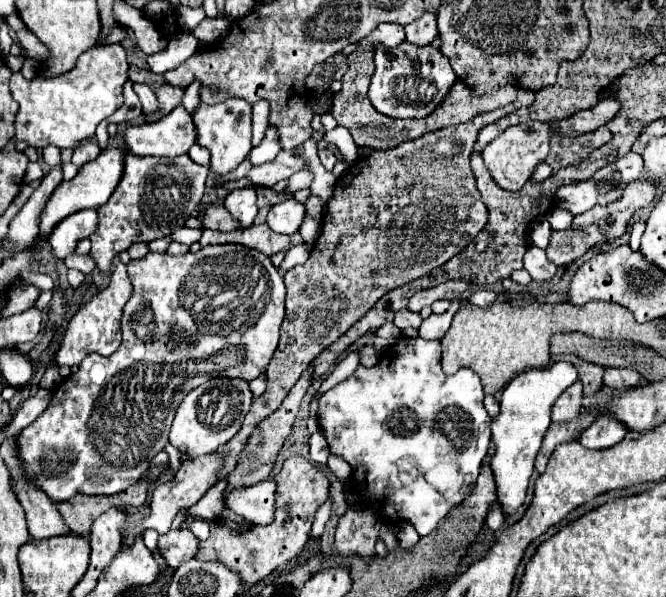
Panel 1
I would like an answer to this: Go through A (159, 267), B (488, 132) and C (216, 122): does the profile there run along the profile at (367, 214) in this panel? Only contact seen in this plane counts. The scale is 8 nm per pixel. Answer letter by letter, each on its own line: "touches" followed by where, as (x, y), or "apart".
A: touches (281, 323)
B: touches (478, 134)
C: apart

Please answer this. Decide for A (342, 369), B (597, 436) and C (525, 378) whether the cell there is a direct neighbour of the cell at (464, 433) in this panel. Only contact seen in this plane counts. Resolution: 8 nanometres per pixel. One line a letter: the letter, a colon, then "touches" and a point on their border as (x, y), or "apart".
A: touches (341, 380)
B: apart
C: touches (490, 429)

